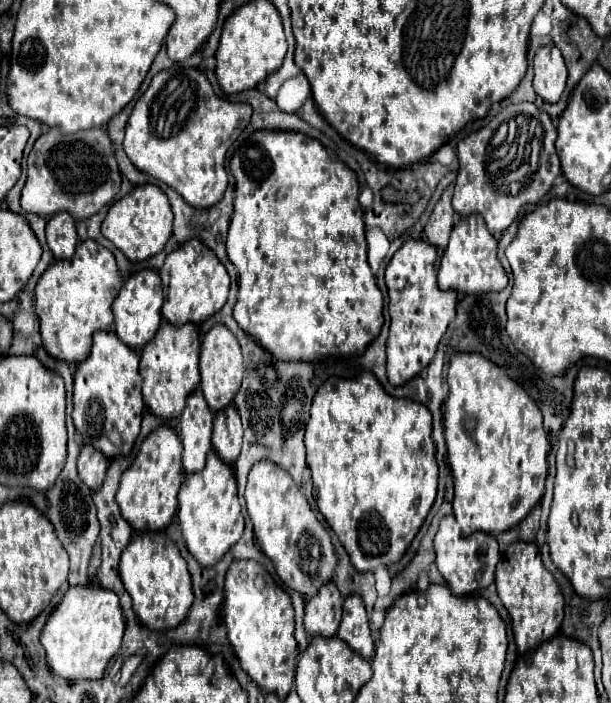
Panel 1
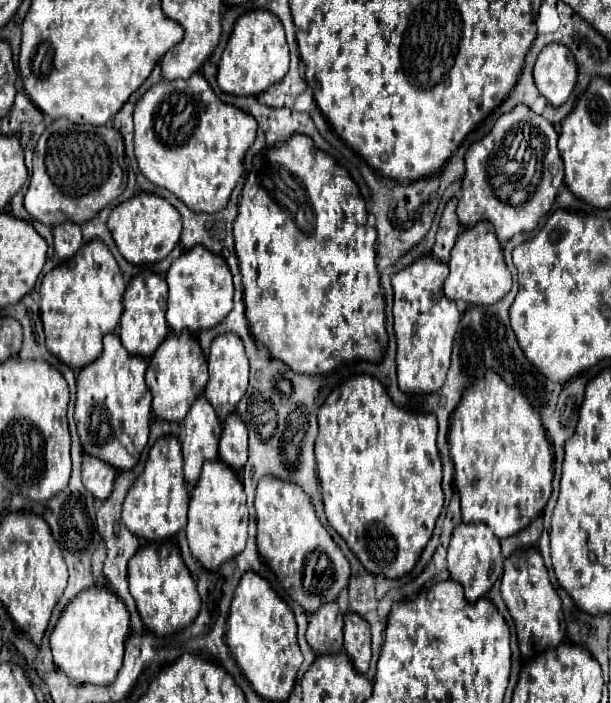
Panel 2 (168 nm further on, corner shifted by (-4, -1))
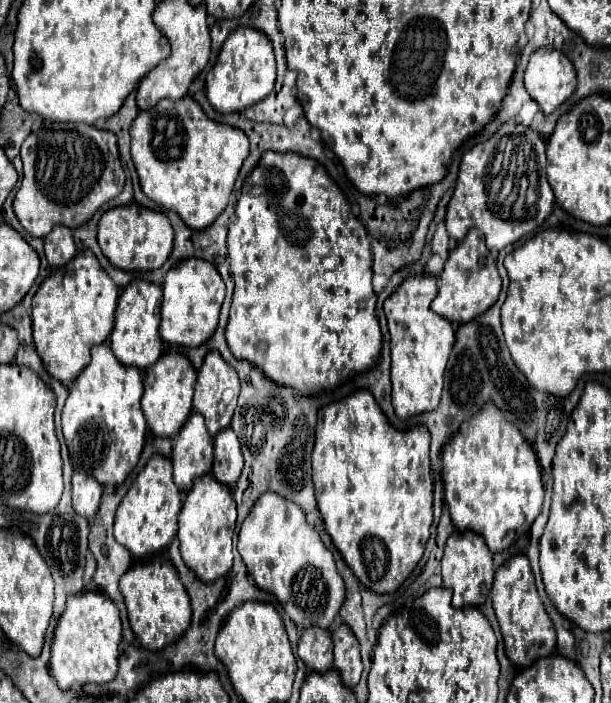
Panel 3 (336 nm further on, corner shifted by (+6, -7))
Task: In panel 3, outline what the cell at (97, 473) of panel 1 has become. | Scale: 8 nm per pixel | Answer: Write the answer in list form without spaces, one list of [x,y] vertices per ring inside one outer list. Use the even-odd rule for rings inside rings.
[[[76,470],[72,476],[72,506],[84,518],[94,518],[98,512],[102,486],[92,476]]]

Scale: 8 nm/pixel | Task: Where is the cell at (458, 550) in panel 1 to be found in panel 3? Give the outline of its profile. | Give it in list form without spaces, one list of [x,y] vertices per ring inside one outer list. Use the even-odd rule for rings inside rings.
[[[454,532],[444,548],[442,558],[442,578],[444,586],[454,592],[452,604],[454,608],[464,606],[482,606],[492,590],[494,580],[494,566],[492,566],[492,552],[484,544],[484,540],[474,532]]]

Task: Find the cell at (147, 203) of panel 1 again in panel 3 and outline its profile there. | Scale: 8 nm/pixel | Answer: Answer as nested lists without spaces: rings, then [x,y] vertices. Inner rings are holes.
[[[132,202],[102,214],[98,222],[98,244],[108,262],[116,268],[130,272],[148,272],[160,268],[168,260],[174,244],[174,232],[166,214],[148,210]]]

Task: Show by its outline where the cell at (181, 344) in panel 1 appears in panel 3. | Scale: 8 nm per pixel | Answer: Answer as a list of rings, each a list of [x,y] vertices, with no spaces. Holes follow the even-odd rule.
[[[168,352],[160,356],[160,360],[152,368],[144,370],[142,408],[144,408],[148,428],[156,436],[176,438],[176,432],[180,432],[180,428],[184,426],[184,420],[190,416],[194,384],[196,384],[196,370],[190,364],[190,360],[180,352]]]

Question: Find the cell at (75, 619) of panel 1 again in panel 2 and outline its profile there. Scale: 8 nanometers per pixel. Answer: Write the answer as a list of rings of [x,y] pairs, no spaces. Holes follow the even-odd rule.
[[[104,586],[82,590],[62,612],[52,630],[54,664],[78,684],[110,684],[122,668],[124,642],[130,634],[130,616],[124,602]]]

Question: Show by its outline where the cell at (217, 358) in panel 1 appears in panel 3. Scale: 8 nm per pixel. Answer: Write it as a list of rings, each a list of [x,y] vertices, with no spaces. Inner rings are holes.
[[[208,352],[198,372],[198,382],[194,392],[194,410],[206,418],[206,428],[210,436],[216,436],[220,430],[224,430],[230,424],[236,410],[238,392],[240,392],[240,380],[236,370],[222,360],[220,352]]]

